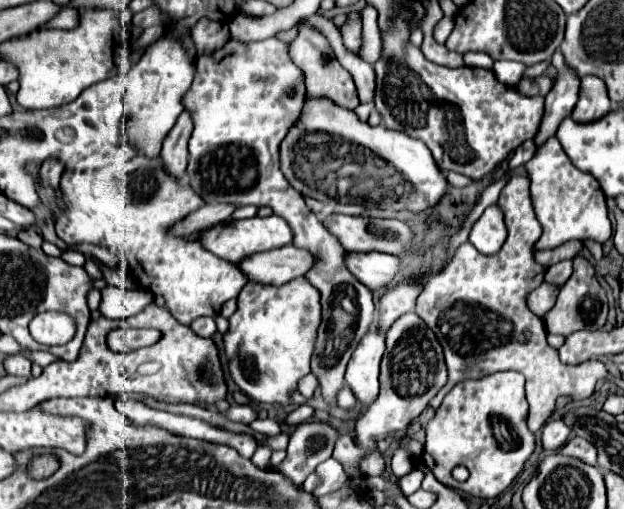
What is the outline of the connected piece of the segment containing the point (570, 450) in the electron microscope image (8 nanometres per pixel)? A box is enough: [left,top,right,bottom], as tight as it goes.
[560,436,596,466]

